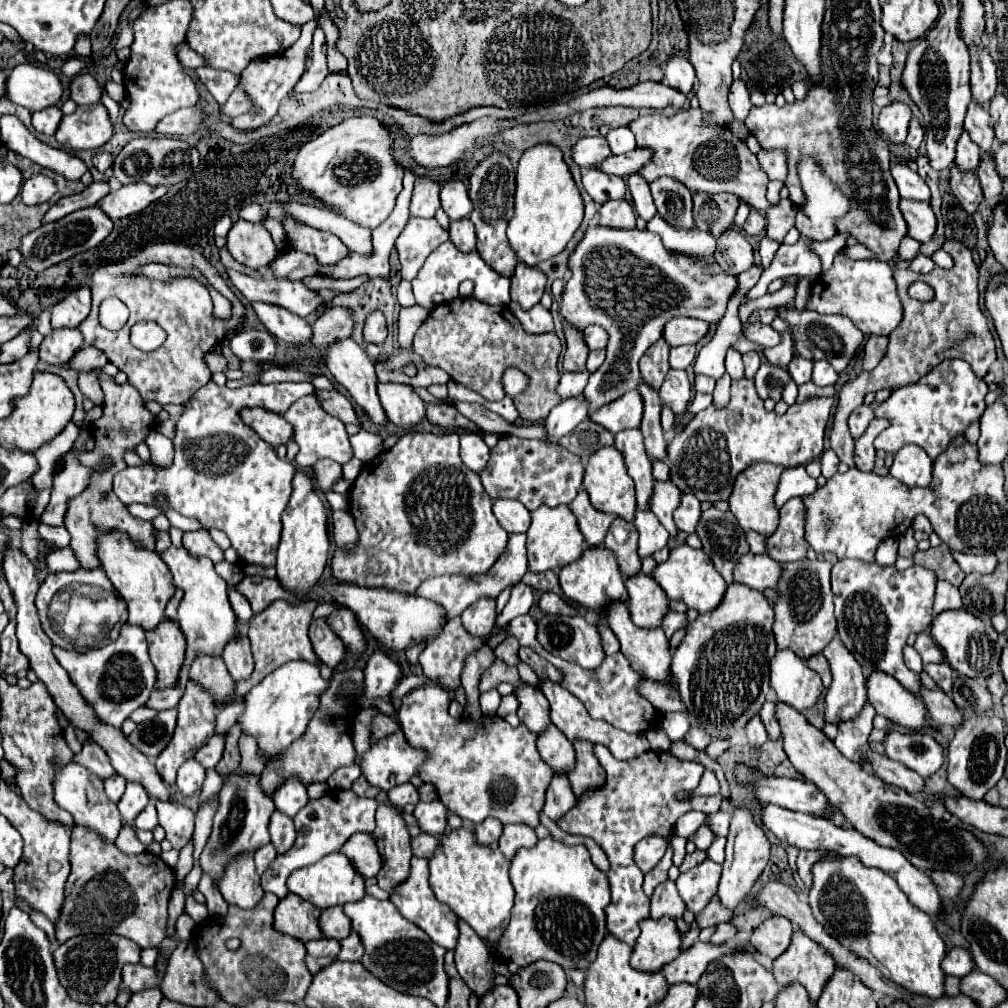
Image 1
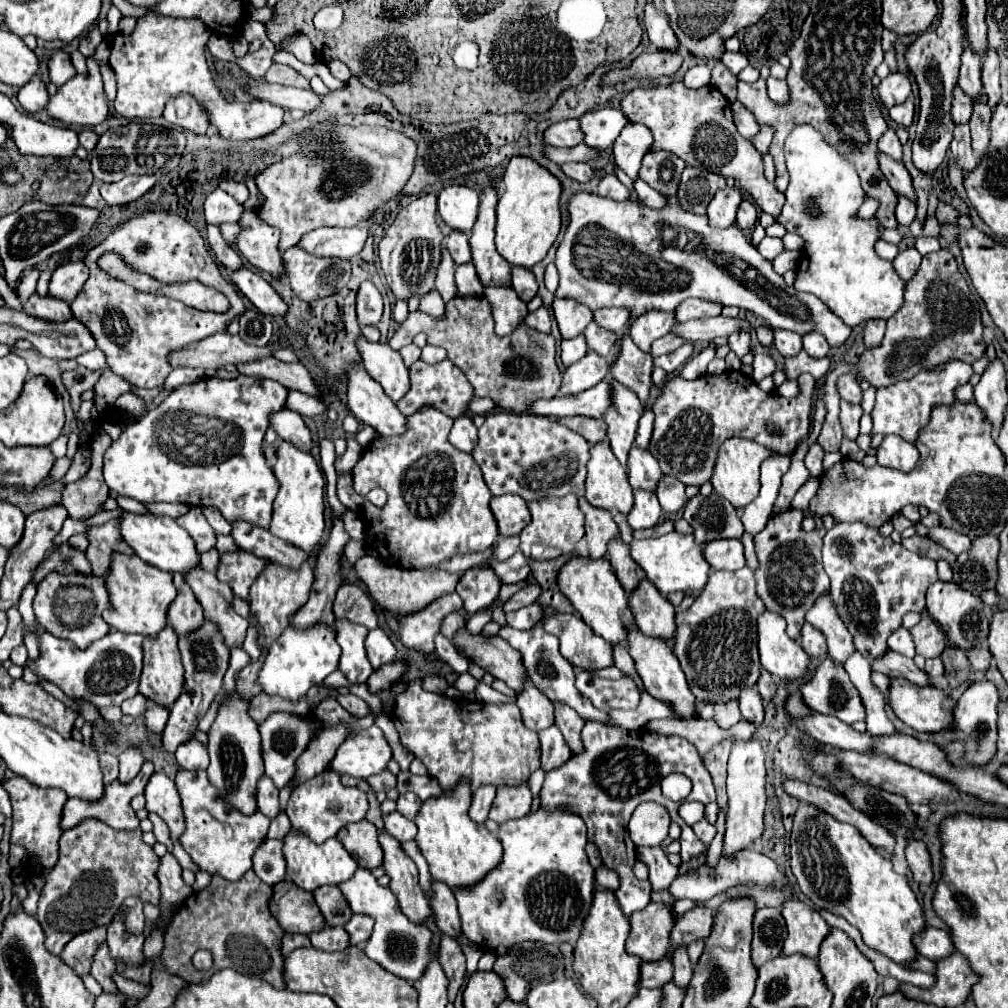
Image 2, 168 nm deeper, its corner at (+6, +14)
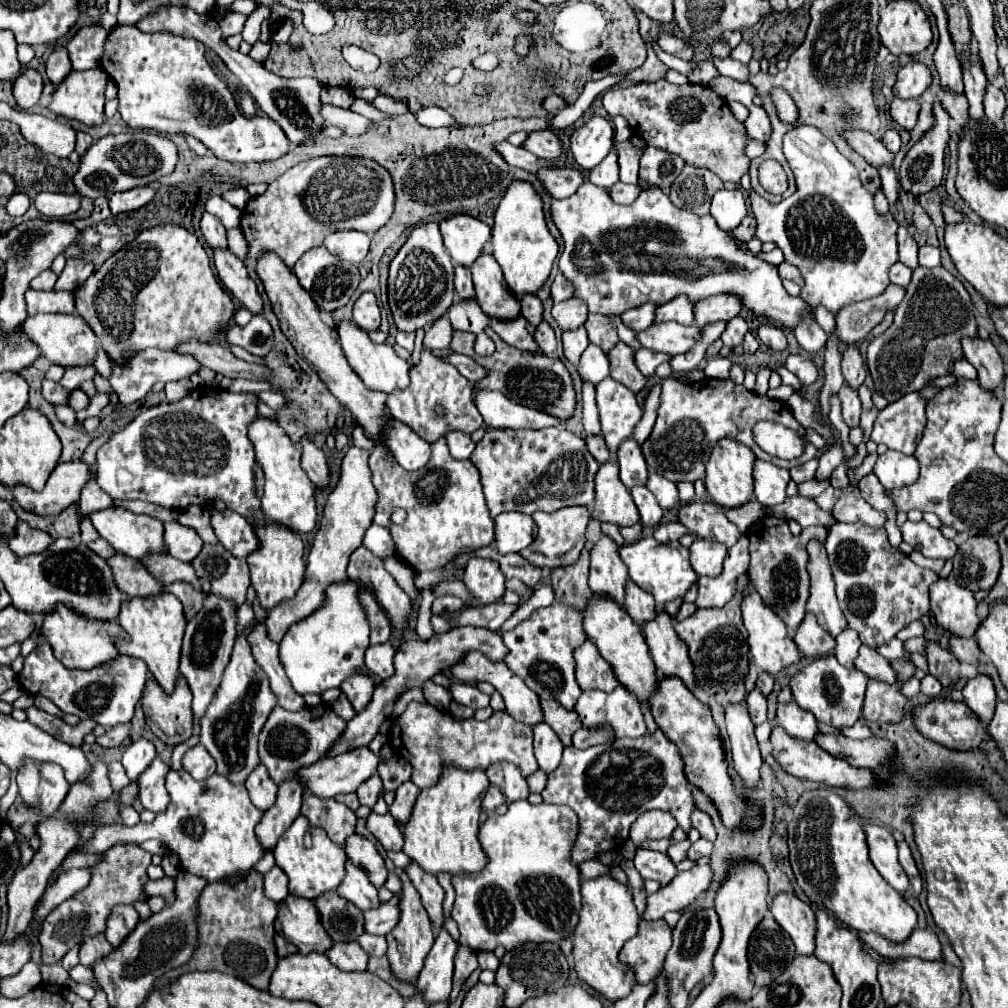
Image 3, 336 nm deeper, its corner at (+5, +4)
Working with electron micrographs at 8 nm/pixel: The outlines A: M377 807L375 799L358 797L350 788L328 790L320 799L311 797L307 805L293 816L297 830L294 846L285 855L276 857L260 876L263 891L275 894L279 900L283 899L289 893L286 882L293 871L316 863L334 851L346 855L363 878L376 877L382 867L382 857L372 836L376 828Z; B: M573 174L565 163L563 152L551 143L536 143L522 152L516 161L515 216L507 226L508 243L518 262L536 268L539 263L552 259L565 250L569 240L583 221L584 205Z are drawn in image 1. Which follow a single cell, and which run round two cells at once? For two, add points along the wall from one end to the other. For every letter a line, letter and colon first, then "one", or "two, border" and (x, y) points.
A: two, border (371, 834), (354, 833), (340, 847), (340, 851)
B: one

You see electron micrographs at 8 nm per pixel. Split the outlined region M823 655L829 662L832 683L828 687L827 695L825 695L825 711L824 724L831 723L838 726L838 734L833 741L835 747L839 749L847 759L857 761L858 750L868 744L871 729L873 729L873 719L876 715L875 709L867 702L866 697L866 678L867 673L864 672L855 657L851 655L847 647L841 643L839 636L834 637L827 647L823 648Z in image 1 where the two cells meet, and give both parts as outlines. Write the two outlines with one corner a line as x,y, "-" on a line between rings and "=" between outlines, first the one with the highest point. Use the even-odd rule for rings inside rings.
839,636
834,637
827,647
823,648
822,652
829,662
832,673
832,683
828,687
829,691
827,691
827,695
825,695
824,698
824,724
831,723
839,725
842,721
856,719
867,702
867,673
864,672
864,669
862,669
858,661
855,660
855,657
851,655
847,647
841,643
=
868,702
856,719
845,720
839,723
838,734
833,741
835,747
839,749
847,759
857,761
858,750
868,744
871,729
873,729
873,719
876,715
875,709

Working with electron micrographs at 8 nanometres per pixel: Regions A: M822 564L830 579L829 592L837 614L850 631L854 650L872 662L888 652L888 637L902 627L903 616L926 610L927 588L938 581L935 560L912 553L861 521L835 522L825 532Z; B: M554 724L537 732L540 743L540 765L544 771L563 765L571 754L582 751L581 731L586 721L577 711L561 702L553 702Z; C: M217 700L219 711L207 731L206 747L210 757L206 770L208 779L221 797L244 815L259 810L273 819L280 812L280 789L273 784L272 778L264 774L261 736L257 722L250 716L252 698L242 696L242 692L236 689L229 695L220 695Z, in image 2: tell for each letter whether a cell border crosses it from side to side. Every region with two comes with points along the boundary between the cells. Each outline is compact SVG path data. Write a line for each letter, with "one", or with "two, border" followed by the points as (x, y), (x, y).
A: one
B: two, border (554, 724), (564, 739), (572, 753)
C: two, border (263, 773), (256, 781), (255, 801), (257, 809)

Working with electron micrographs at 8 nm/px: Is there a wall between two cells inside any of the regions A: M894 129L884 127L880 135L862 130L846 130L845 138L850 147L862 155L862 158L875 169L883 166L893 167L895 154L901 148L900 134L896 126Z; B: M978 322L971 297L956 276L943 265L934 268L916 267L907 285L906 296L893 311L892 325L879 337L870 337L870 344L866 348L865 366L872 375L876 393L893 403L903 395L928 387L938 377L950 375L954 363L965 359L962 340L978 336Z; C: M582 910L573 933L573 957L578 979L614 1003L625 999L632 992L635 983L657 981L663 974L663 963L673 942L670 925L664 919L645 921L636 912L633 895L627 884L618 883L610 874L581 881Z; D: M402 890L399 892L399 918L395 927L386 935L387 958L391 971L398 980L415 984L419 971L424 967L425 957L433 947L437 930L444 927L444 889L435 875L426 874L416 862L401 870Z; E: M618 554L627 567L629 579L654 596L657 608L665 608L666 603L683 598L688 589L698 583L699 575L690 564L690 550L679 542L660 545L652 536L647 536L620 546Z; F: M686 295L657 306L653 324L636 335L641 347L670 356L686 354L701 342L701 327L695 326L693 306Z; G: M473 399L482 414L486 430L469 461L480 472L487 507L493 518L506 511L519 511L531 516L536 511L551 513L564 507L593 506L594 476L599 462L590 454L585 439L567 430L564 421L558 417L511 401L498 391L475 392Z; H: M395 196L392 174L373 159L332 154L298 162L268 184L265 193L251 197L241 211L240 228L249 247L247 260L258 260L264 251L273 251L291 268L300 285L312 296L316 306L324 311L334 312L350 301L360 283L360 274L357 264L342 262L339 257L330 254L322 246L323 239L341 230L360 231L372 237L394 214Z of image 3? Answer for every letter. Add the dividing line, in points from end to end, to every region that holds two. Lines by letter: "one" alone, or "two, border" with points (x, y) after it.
A: two, border (879, 135), (878, 137), (881, 142), (894, 154)
B: one
C: two, border (640, 918), (637, 932), (618, 953), (618, 957), (632, 967), (637, 981)
D: two, border (403, 870), (417, 891), (420, 902), (436, 930)
E: one
F: two, border (653, 324), (673, 320), (685, 325), (694, 325)
G: two, border (563, 425), (551, 425), (537, 429), (494, 427), (486, 429)
H: two, border (321, 246), (313, 246), (306, 250), (292, 265), (292, 268)

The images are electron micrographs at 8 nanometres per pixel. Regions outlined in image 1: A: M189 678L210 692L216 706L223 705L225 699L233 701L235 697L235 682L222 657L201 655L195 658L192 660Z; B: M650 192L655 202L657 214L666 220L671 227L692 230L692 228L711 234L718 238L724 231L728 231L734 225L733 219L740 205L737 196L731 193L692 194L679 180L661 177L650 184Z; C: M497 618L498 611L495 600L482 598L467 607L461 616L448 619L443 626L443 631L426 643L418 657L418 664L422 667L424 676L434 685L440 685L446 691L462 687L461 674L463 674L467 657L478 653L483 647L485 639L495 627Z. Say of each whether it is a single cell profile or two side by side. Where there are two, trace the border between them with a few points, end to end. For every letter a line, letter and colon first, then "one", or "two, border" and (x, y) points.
A: one
B: two, border (692, 194), (691, 213), (696, 227)
C: two, border (460, 616), (462, 626), (471, 635), (484, 639)

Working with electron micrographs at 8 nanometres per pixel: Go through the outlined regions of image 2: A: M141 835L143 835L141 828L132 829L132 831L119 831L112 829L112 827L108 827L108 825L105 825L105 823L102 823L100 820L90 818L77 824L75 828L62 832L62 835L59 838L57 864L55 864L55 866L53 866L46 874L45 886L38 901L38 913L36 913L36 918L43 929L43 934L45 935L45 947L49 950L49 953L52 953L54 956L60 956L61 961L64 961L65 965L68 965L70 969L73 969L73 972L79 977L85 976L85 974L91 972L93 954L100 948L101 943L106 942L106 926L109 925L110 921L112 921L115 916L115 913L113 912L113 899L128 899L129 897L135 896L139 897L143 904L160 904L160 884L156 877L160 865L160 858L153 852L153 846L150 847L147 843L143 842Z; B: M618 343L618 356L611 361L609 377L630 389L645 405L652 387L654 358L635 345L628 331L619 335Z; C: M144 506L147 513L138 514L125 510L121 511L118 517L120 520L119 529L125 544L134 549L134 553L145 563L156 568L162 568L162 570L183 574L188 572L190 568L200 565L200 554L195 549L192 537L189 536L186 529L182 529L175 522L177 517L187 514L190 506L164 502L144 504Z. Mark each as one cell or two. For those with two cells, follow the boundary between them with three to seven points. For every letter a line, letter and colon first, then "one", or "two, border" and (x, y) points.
A: two, border (105, 926), (96, 926), (79, 932), (61, 949), (60, 955)
B: one
C: two, border (147, 512), (171, 516), (174, 519)

